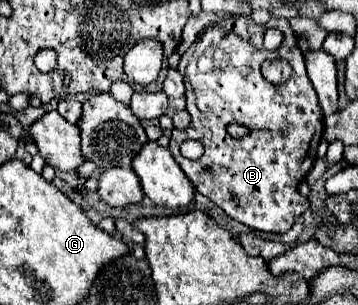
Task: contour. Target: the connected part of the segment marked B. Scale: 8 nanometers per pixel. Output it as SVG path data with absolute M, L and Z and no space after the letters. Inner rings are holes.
M246 18L222 20L222 22L218 22L218 24L202 30L202 32L198 34L196 42L182 54L178 72L184 76L184 84L186 84L186 110L188 110L188 114L190 114L192 120L190 120L190 126L188 126L188 128L184 128L184 130L174 130L174 132L172 132L172 138L170 138L170 146L168 146L168 148L170 148L172 156L174 156L174 160L178 162L178 166L180 166L180 168L184 170L184 174L188 176L188 180L196 186L194 190L198 190L200 194L208 196L208 198L210 198L214 204L218 204L230 218L234 218L236 222L242 222L242 224L246 224L246 226L250 226L250 228L254 228L254 230L260 230L260 232L286 232L286 230L290 230L290 226L296 222L296 218L302 216L302 214L308 210L308 206L310 206L308 198L298 192L298 184L308 176L310 168L312 168L314 162L316 162L316 148L318 148L318 142L320 142L322 130L324 130L324 114L322 114L322 110L320 110L320 106L318 106L318 96L314 94L314 88L310 86L310 78L308 78L306 66L304 66L304 54L302 54L302 50L298 48L296 36L294 36L294 32L292 32L292 28L290 28L290 22L288 22L286 18L270 18L266 24L256 26L252 20L246 20ZM268 28L278 28L278 30L284 32L284 44L282 44L278 50L274 50L274 52L270 52L270 50L266 50L266 48L262 46L262 38L264 38L264 32L266 32ZM268 58L284 58L284 60L288 60L288 62L292 64L292 68L294 68L292 78L290 78L288 82L284 82L284 84L270 84L268 80L264 80L264 76L262 76L262 72L260 72L260 66L262 66L262 62L268 60ZM232 122L236 122L236 124L240 124L240 126L246 126L250 132L248 132L246 136L242 136L240 140L232 138L232 136L228 134L228 130L226 130L228 124L232 124ZM184 140L198 140L198 142L204 144L204 154L202 154L196 162L186 160L186 158L180 154L180 144L182 144Z

